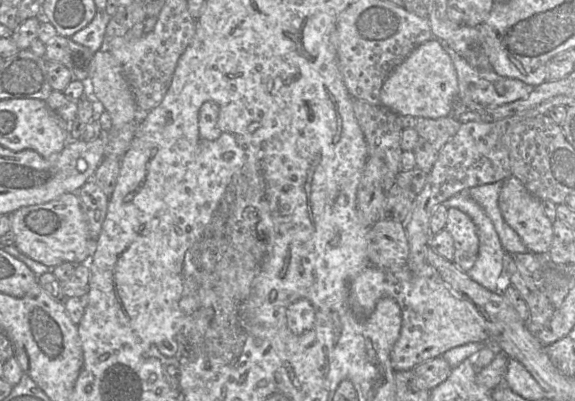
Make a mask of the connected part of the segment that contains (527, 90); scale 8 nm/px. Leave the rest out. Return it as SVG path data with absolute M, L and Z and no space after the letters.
M445 42L441 45L451 57L457 73L459 100L499 106L525 99L534 89L519 79L498 75L492 68L474 68Z

